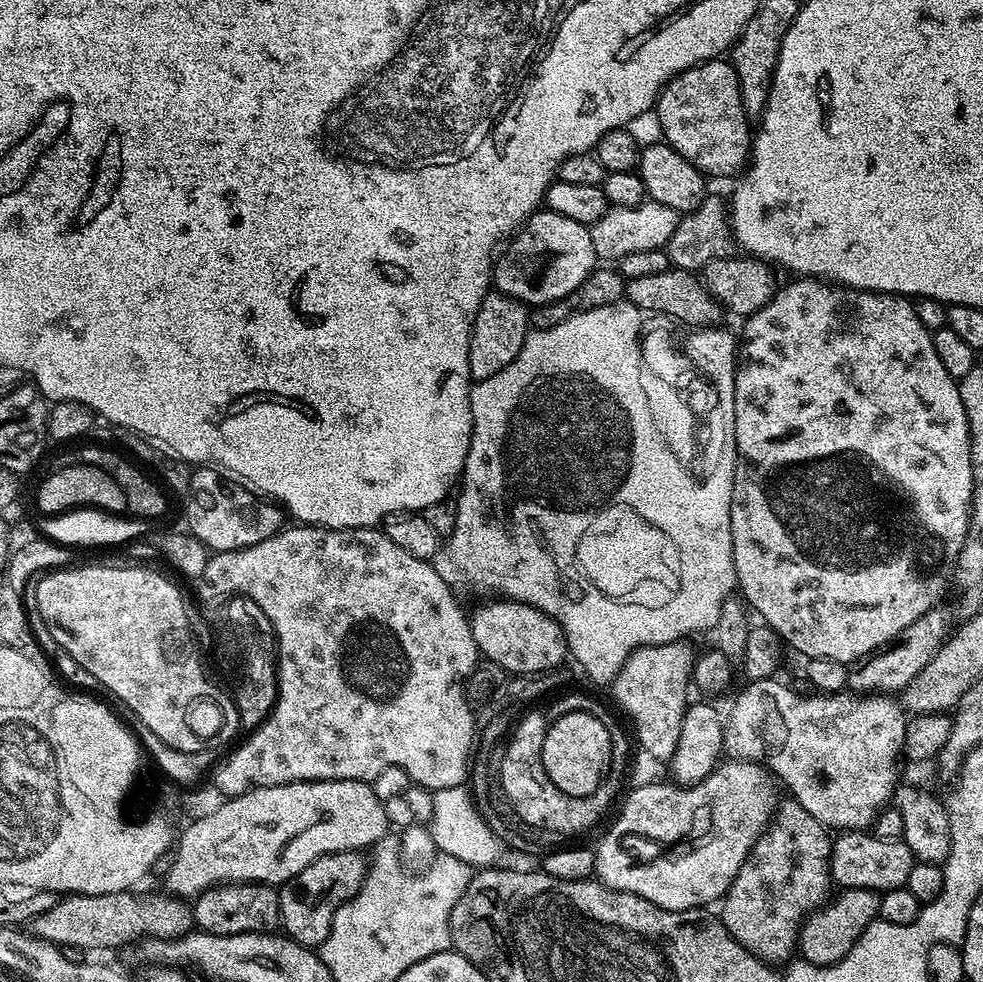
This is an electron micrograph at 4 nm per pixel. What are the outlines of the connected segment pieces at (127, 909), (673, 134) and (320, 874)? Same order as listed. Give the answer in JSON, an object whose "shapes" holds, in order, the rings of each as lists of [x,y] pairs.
{"shapes":[[[[135,891],[114,894],[77,896],[68,894],[57,899],[46,914],[38,914],[30,921],[31,935],[61,949],[68,948],[124,948],[135,940],[177,940],[193,931],[192,909],[183,899],[171,894],[164,896],[135,896]]],[[[727,59],[705,60],[673,76],[660,89],[654,105],[655,116],[664,135],[661,137],[709,177],[739,173],[749,163],[754,139],[750,128],[748,132],[750,117],[744,113],[738,78]]],[[[326,854],[302,874],[279,885],[280,894],[280,928],[289,940],[298,942],[303,948],[319,949],[330,934],[330,926],[334,922],[334,914],[340,905],[345,904],[362,886],[366,871],[366,860],[360,854]]]]}

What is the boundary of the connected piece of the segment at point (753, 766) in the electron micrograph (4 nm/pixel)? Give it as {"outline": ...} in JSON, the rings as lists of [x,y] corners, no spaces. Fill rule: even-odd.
{"outline":[[[729,759],[721,763],[710,776],[712,778],[712,832],[708,832],[708,836],[704,836],[700,844],[692,844],[691,848],[676,848],[676,852],[668,852],[668,856],[656,856],[660,848],[656,848],[656,844],[644,844],[644,840],[608,840],[608,844],[597,843],[594,848],[595,875],[600,883],[614,890],[622,890],[646,898],[646,902],[654,902],[654,906],[662,910],[675,912],[685,912],[691,908],[703,909],[705,906],[712,906],[708,904],[714,903],[715,900],[717,903],[723,898],[734,882],[738,870],[752,853],[752,847],[768,832],[777,815],[778,780],[763,763],[738,759]]]}

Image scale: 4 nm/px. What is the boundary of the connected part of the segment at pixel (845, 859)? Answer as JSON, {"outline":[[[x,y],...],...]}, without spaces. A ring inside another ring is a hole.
{"outline":[[[846,830],[835,837],[829,860],[831,879],[842,888],[866,888],[875,892],[903,888],[908,883],[915,856],[903,840],[882,840],[864,830]]]}

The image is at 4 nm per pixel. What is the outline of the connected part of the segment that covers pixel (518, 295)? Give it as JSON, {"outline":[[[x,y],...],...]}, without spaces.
{"outline":[[[547,210],[533,212],[503,248],[491,265],[491,283],[495,291],[519,300],[525,306],[566,298],[566,294],[578,290],[578,286],[586,282],[598,264],[589,225],[574,222],[574,218],[562,218],[562,214]]]}

